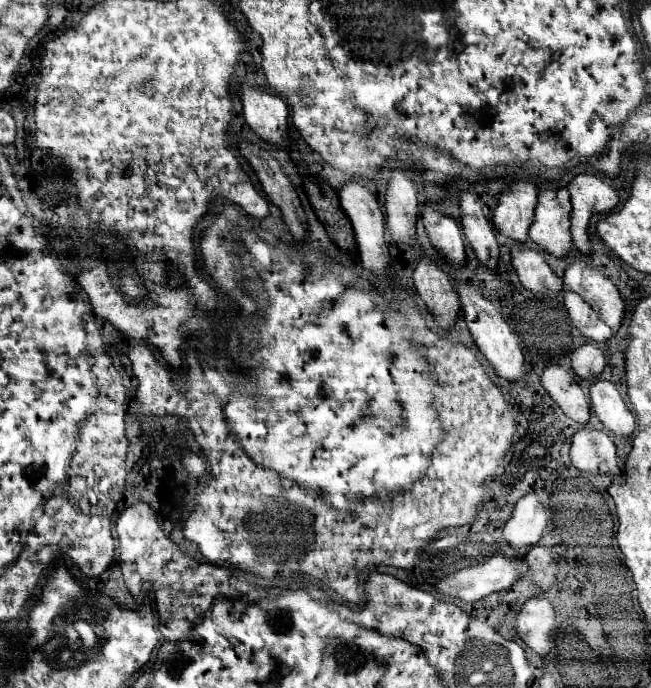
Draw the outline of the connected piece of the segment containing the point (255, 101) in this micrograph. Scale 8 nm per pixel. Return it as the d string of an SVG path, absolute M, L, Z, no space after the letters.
M241 85L239 99L247 125L265 141L281 145L287 141L287 103L273 93Z

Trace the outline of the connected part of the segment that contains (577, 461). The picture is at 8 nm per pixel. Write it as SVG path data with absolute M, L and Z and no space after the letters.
M589 425L581 427L573 435L571 461L579 471L587 473L609 473L609 475L621 473L617 467L613 439L605 431L593 429Z

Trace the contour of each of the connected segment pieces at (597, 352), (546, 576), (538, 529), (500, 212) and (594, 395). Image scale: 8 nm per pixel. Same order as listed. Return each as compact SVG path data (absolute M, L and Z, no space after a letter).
M585 341L571 351L571 365L583 379L595 379L605 367L605 353L595 341Z
M533 545L525 553L525 561L529 563L533 581L539 587L539 591L547 591L555 583L558 565L552 558L549 547L547 545Z
M529 491L515 503L513 517L503 529L503 537L515 549L525 549L537 543L551 521L551 511L541 503L535 491Z
M515 181L499 193L497 201L499 203L493 209L493 225L503 235L523 243L527 239L527 229L537 205L535 187L529 181Z
M595 379L591 385L591 403L599 421L619 437L627 437L635 429L635 415L625 407L621 393L611 381Z

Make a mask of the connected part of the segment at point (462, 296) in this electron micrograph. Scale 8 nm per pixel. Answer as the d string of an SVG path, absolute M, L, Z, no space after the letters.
M457 283L457 293L459 293L459 301L463 307L463 317L465 323L479 347L479 351L485 355L485 359L493 365L495 373L503 379L509 381L519 381L525 375L525 367L523 367L523 351L521 351L521 343L517 333L509 327L509 323L505 321L505 317L499 313L499 307L489 301L487 297L483 297L477 289L473 289L469 283Z

